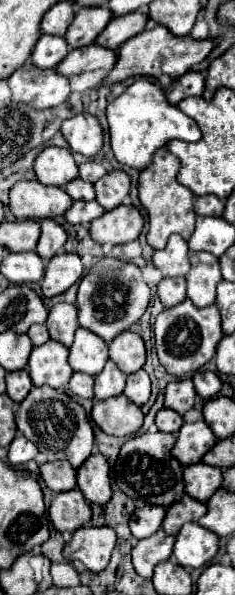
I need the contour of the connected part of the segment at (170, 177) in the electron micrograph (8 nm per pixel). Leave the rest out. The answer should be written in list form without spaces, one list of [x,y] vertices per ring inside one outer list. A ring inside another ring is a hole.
[[[161,147],[153,155],[151,165],[147,169],[143,169],[139,175],[139,199],[149,215],[147,243],[153,249],[163,249],[167,245],[169,235],[173,235],[173,233],[181,235],[187,241],[195,229],[195,211],[193,211],[193,197],[195,195],[191,193],[191,189],[183,187],[177,181],[179,167],[181,167],[179,159],[173,153],[169,153],[165,147]]]

